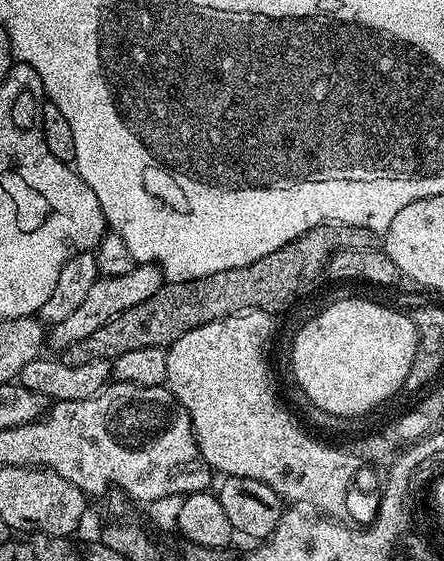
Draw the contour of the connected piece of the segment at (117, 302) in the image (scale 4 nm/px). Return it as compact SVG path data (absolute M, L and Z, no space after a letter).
M137 264L130 274L118 274L117 276L100 276L90 286L90 294L86 294L86 299L70 318L62 318L62 322L51 325L50 331L46 336L46 344L49 349L53 348L53 353L63 353L65 348L70 347L74 342L82 338L87 338L89 334L94 334L106 322L110 322L118 314L138 306L138 302L146 302L146 298L154 298L158 290L165 283L164 276L155 264Z

